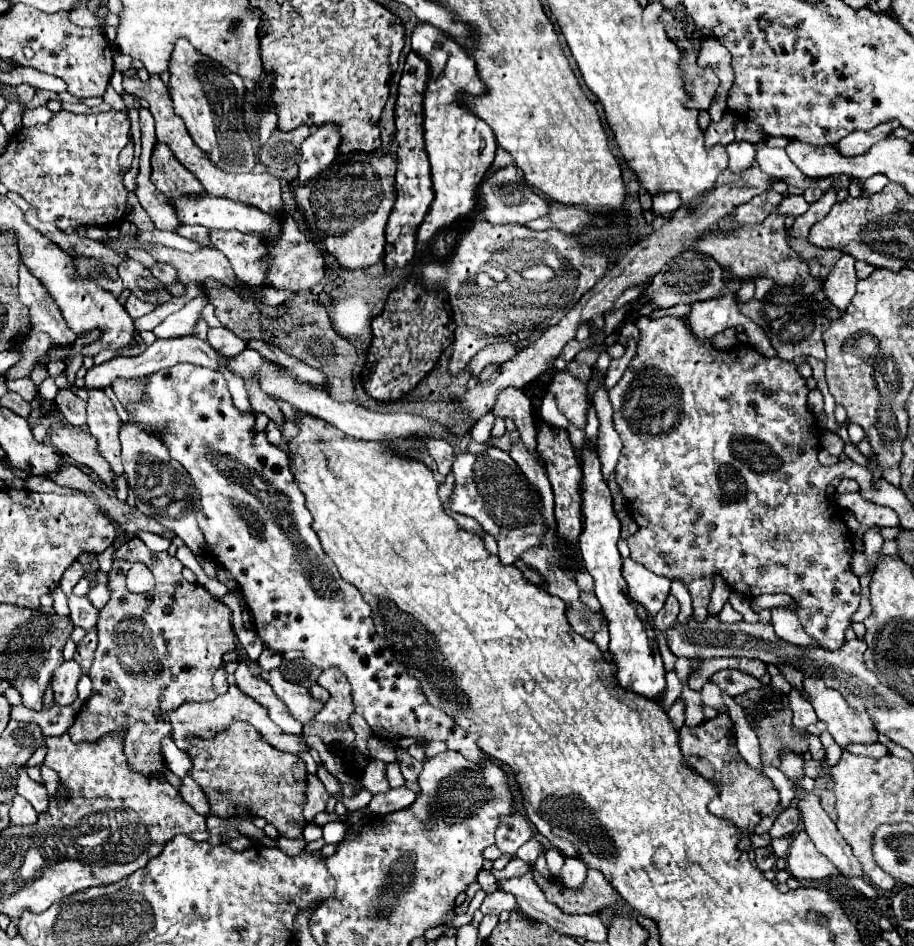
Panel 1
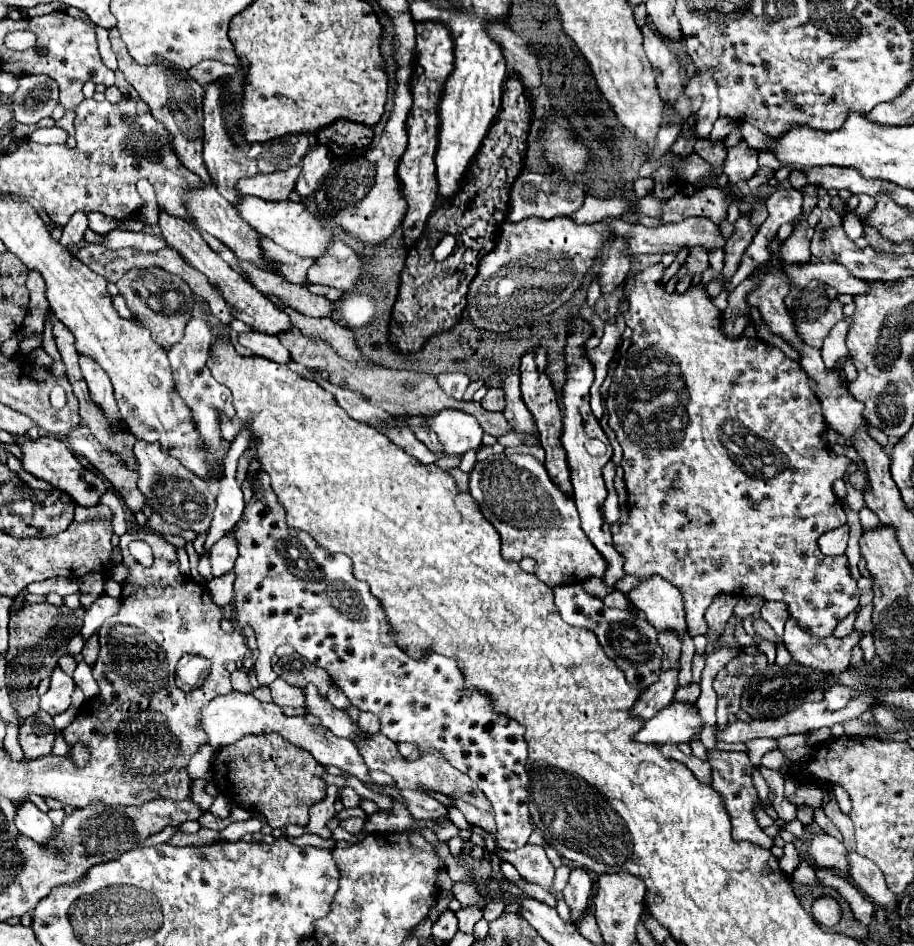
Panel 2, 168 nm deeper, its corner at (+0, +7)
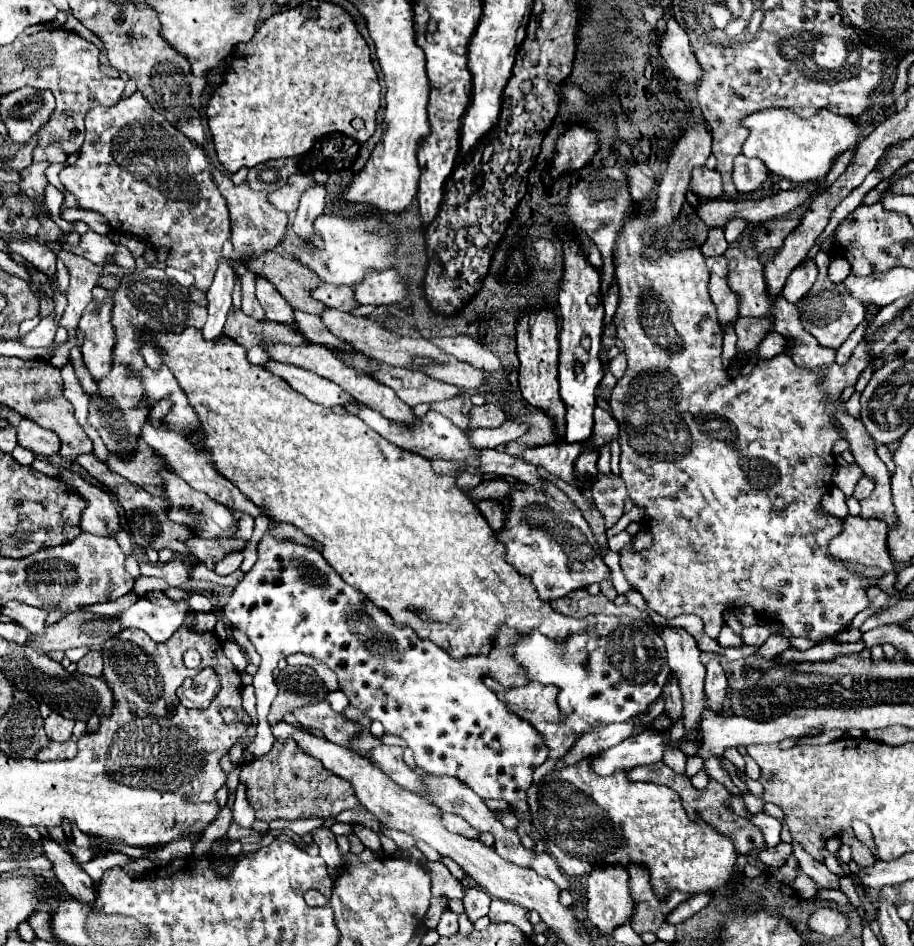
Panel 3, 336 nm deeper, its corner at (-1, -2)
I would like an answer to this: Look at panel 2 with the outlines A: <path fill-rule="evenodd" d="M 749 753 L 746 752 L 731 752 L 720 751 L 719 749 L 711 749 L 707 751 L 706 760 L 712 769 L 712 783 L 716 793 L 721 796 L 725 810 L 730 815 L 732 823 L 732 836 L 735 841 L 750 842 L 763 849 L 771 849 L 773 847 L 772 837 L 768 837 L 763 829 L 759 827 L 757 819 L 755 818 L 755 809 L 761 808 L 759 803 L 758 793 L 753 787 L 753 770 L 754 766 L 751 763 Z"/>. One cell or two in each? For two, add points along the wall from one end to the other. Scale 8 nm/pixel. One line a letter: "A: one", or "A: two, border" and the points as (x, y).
A: one

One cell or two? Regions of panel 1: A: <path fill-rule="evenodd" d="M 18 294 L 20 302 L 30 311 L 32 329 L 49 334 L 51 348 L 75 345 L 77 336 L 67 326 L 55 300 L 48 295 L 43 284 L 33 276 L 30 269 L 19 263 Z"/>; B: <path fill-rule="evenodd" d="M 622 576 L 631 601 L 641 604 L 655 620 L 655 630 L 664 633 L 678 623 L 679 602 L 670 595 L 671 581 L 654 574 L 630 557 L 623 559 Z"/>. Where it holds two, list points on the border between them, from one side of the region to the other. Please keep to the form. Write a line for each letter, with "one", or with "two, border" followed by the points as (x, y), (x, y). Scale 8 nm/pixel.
A: one
B: two, border (669, 594), (664, 601), (664, 605), (654, 618)

